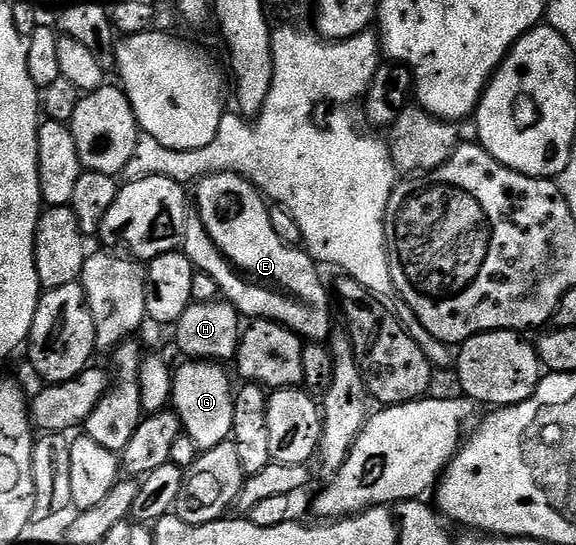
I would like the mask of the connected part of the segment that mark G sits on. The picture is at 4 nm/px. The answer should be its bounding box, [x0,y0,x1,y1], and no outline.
[172,359,235,450]

